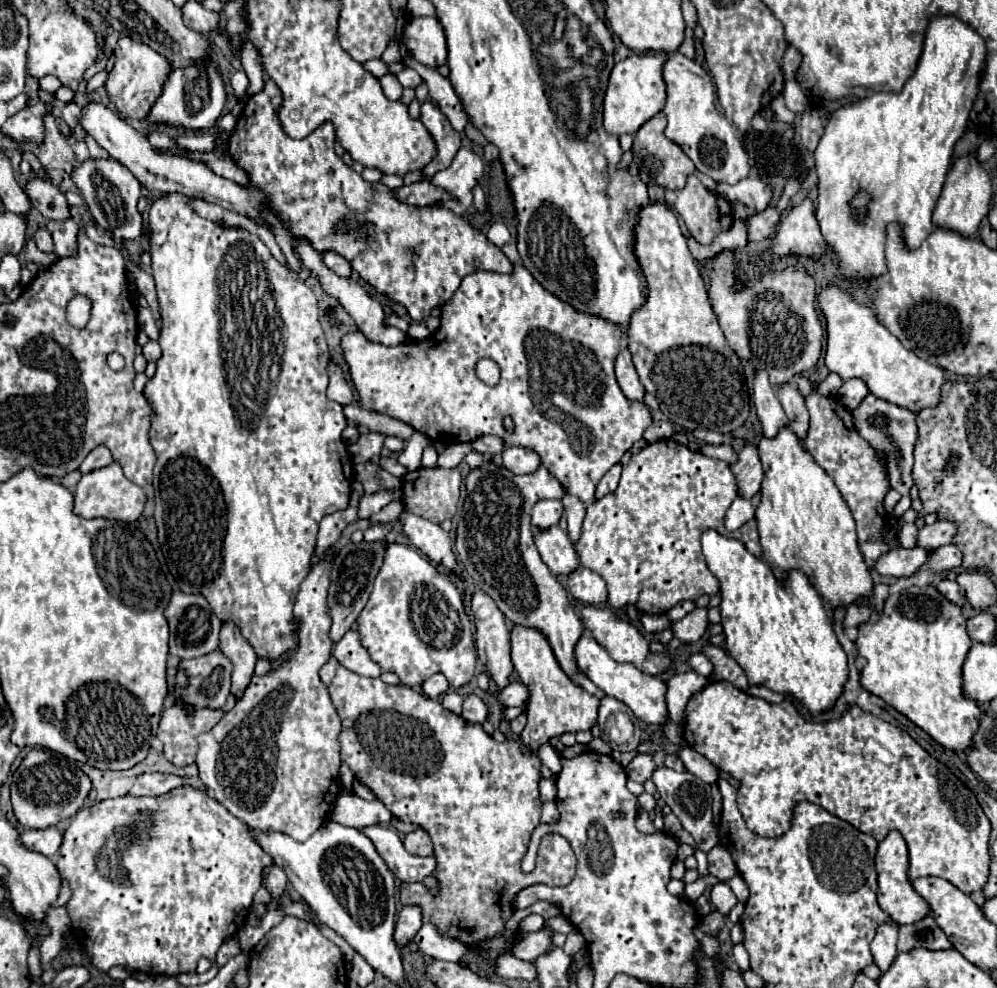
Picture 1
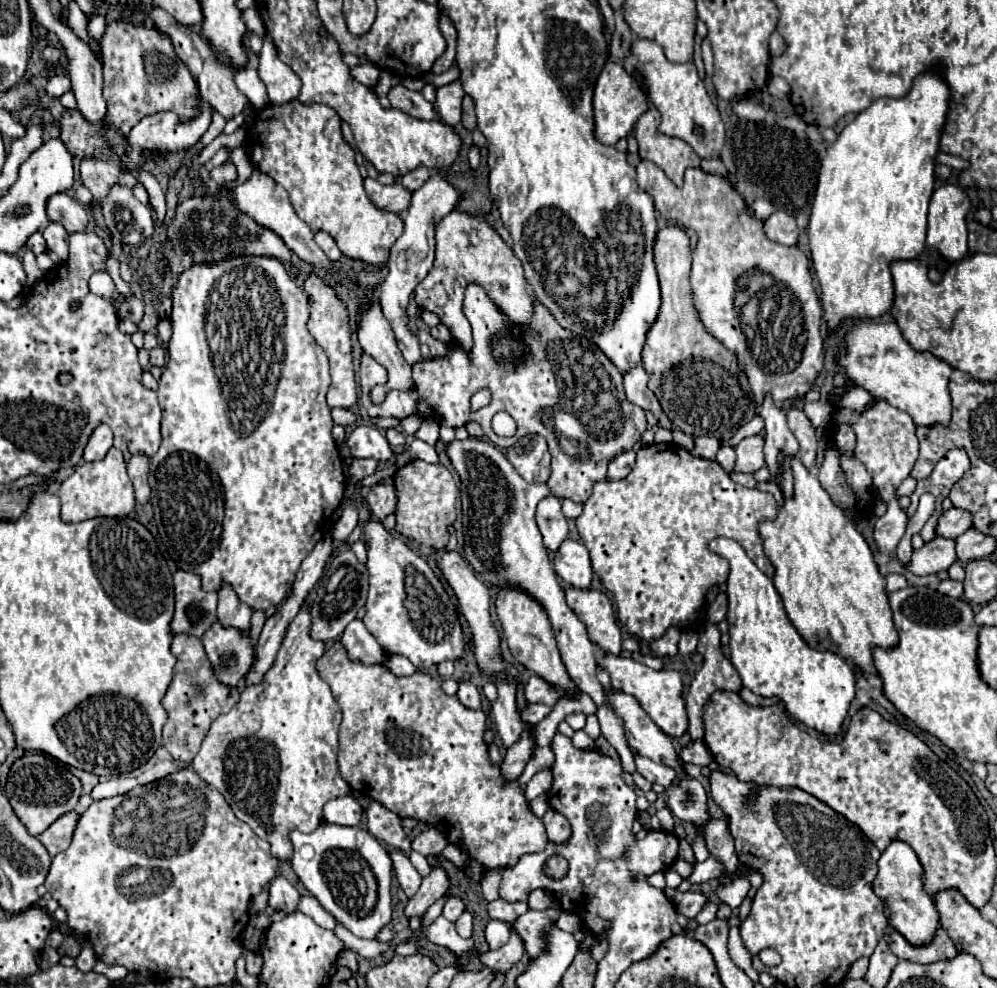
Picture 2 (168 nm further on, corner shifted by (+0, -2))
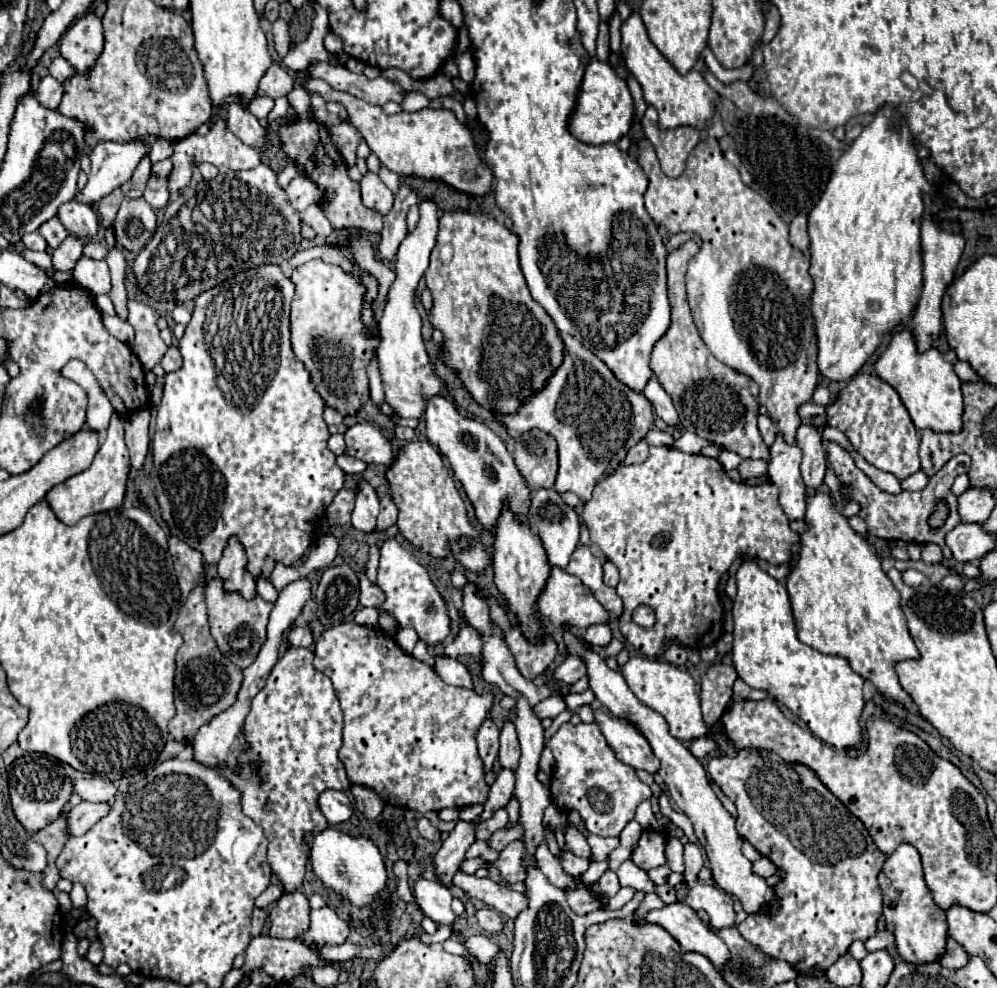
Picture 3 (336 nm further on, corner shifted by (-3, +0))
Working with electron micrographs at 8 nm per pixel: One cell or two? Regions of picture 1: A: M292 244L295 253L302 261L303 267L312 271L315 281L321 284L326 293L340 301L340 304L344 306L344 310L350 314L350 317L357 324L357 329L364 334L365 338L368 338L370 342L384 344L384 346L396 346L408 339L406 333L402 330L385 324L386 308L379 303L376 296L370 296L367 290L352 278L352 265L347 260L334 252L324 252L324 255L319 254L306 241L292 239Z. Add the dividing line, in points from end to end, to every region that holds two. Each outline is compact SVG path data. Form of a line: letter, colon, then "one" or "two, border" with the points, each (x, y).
A: two, border (323, 255), (323, 263), (336, 274), (341, 277), (351, 277)

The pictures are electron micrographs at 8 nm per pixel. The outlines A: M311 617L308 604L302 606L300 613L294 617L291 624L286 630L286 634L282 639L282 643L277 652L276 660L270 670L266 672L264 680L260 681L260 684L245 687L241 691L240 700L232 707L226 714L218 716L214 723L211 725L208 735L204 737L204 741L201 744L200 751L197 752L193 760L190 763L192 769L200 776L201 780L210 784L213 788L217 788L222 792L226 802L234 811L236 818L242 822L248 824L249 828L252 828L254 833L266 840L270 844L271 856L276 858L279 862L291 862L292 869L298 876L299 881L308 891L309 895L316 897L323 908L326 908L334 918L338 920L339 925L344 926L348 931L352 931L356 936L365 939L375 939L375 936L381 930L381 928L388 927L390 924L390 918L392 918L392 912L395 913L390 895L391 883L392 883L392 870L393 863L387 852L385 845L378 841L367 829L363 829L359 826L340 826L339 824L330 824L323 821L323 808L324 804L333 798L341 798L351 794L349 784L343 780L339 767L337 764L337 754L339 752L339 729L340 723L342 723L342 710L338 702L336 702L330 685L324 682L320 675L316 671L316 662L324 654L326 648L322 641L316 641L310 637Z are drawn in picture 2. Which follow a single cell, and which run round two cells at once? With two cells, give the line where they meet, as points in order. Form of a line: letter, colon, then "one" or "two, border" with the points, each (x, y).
A: two, border (323, 822), (312, 831), (295, 829), (289, 835), (292, 844), (291, 861)

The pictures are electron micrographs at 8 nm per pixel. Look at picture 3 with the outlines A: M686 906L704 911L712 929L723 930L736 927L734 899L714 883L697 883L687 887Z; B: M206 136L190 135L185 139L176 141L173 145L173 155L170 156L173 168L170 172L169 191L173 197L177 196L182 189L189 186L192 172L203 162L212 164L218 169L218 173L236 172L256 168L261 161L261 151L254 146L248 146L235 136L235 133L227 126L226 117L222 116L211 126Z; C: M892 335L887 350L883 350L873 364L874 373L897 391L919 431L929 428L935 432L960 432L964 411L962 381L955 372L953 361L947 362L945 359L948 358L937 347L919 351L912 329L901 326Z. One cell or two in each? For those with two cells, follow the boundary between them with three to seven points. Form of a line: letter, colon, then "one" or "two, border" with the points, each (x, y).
A: one
B: one
C: one

